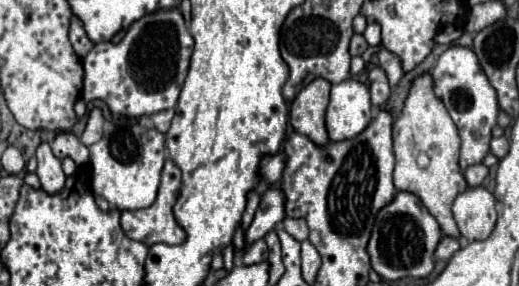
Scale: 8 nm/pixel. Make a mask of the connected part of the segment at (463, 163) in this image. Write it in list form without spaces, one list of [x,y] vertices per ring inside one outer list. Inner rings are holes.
[[[451,46],[439,56],[435,68],[431,70],[431,78],[433,78],[435,96],[445,104],[449,116],[459,128],[459,136],[461,136],[459,166],[461,170],[465,170],[471,164],[479,164],[489,152],[491,130],[497,124],[499,106],[497,106],[497,94],[493,86],[489,84],[487,76],[483,74],[481,66],[477,70],[477,56],[473,54],[471,48]]]

